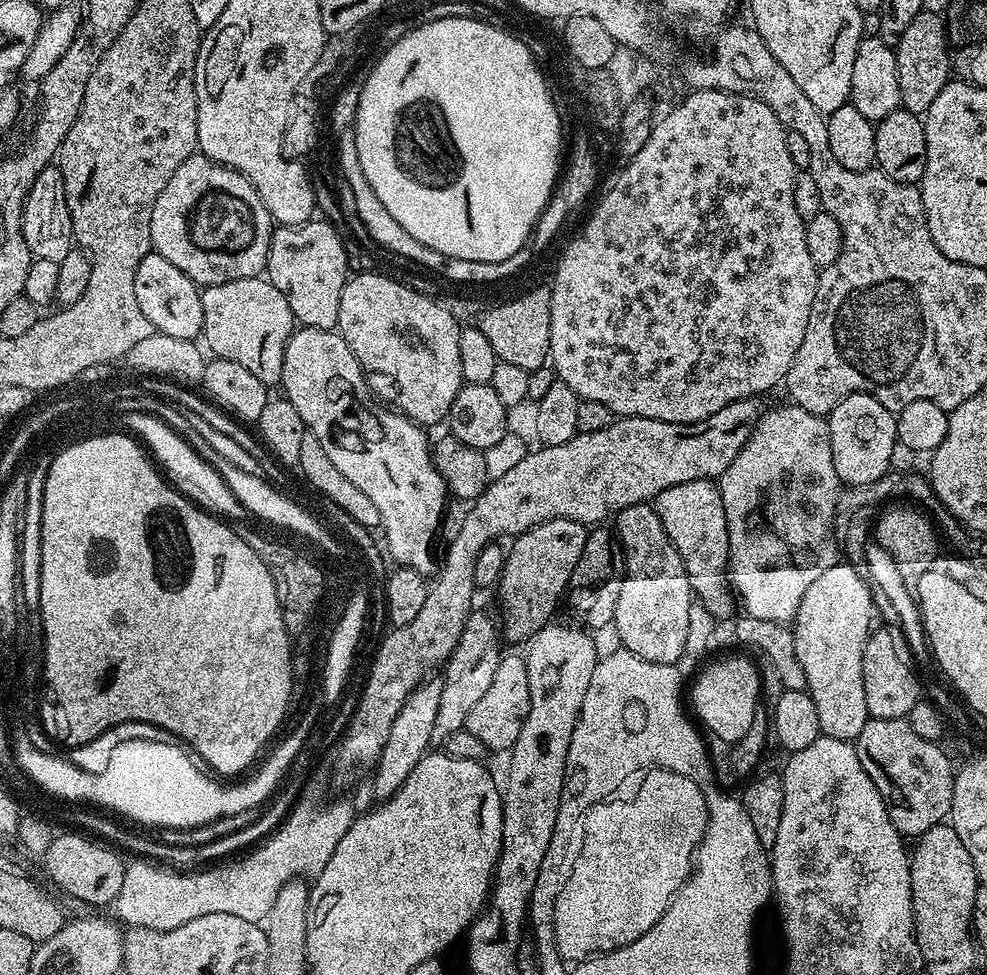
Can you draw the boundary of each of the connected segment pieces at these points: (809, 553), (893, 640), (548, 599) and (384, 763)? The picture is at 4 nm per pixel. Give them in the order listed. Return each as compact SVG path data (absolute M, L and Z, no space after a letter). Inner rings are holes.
M791 402L783 403L761 415L738 458L718 478L728 527L727 573L739 607L741 604L749 616L780 624L795 621L802 594L842 556L835 534L836 504L842 496L842 485L834 470L828 421Z
M877 627L866 642L866 650L862 654L862 682L866 686L866 710L873 720L903 720L914 710L914 706L922 699L920 680L916 677L918 668L913 663L911 650L900 630L891 632L888 628Z
M554 518L550 522L542 522L530 530L521 532L511 541L512 549L507 549L504 558L504 573L500 575L498 593L500 592L500 612L498 624L502 629L505 641L523 645L538 634L553 619L556 607L561 607L566 596L566 589L570 582L570 574L576 572L578 558L582 558L582 546L586 546L589 529L576 520L570 518Z
M429 678L418 685L402 702L402 710L398 710L398 718L394 718L394 726L390 728L390 738L382 750L372 780L372 792L377 801L389 800L395 792L410 778L410 770L418 766L418 762L433 747L434 718L438 715L438 702L442 699L440 680ZM376 776L376 777L375 777Z

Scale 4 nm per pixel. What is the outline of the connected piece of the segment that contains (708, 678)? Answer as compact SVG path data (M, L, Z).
M732 656L729 660L716 660L692 684L692 708L696 711L695 719L703 725L711 735L722 738L733 745L750 730L754 722L754 714L760 704L760 676L756 668L748 660L740 656Z

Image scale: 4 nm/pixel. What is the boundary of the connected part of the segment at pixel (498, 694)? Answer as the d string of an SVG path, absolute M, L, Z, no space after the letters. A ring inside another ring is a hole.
M501 655L498 671L494 674L490 687L486 690L486 695L474 705L474 710L470 710L470 718L466 718L464 727L478 742L482 742L485 749L496 752L510 750L514 742L518 742L518 734L522 734L522 726L526 722L526 714L530 710L530 678L528 677L528 661L523 655L508 656Z

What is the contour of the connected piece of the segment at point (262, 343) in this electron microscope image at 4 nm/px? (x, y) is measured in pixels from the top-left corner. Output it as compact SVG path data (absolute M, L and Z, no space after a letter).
M259 275L207 285L200 297L204 311L202 340L208 343L207 351L212 351L211 355L217 360L238 362L238 366L250 370L258 382L279 385L286 342L294 331L290 302L282 298L282 290Z

